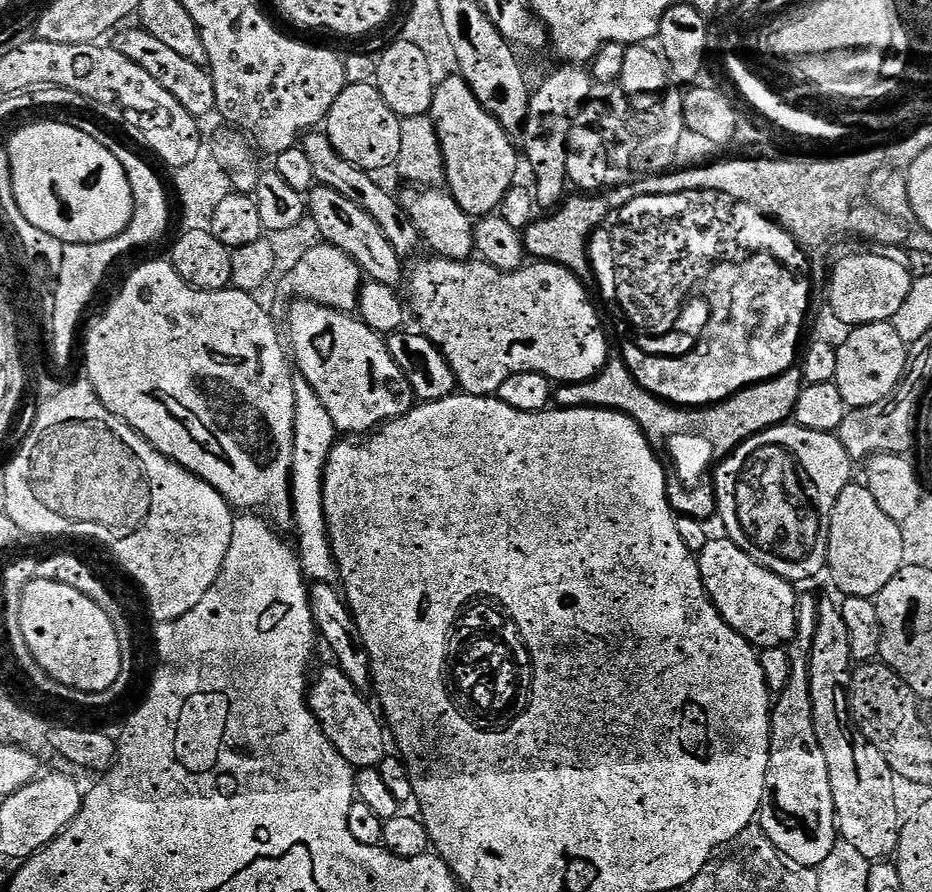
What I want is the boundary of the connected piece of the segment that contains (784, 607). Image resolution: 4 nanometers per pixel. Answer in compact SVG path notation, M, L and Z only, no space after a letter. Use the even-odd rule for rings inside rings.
M727 538L709 539L706 550L698 553L698 559L708 596L731 628L760 650L791 645L796 636L798 599L798 592L792 589L793 581L783 580Z

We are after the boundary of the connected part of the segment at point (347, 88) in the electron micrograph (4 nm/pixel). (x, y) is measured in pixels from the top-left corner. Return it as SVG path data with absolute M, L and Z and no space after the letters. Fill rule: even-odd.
M375 83L345 84L342 94L330 106L326 131L330 142L346 162L354 162L363 172L380 174L383 168L391 169L398 154L402 154L402 120L386 106Z

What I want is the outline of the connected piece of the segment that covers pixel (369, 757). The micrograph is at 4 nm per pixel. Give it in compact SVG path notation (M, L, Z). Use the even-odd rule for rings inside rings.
M335 666L322 669L317 676L315 673L308 694L308 704L311 705L312 713L316 715L316 721L322 726L326 738L330 738L334 750L338 750L338 754L342 754L342 758L346 758L346 762L356 770L379 768L390 752L390 740L386 735L385 725L377 709L368 705L368 698Z

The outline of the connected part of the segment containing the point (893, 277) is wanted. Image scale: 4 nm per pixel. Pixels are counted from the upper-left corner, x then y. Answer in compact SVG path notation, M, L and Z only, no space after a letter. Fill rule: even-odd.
M856 252L838 260L832 272L833 314L847 326L892 321L912 289L914 276L909 265L903 259L879 256L876 252Z

